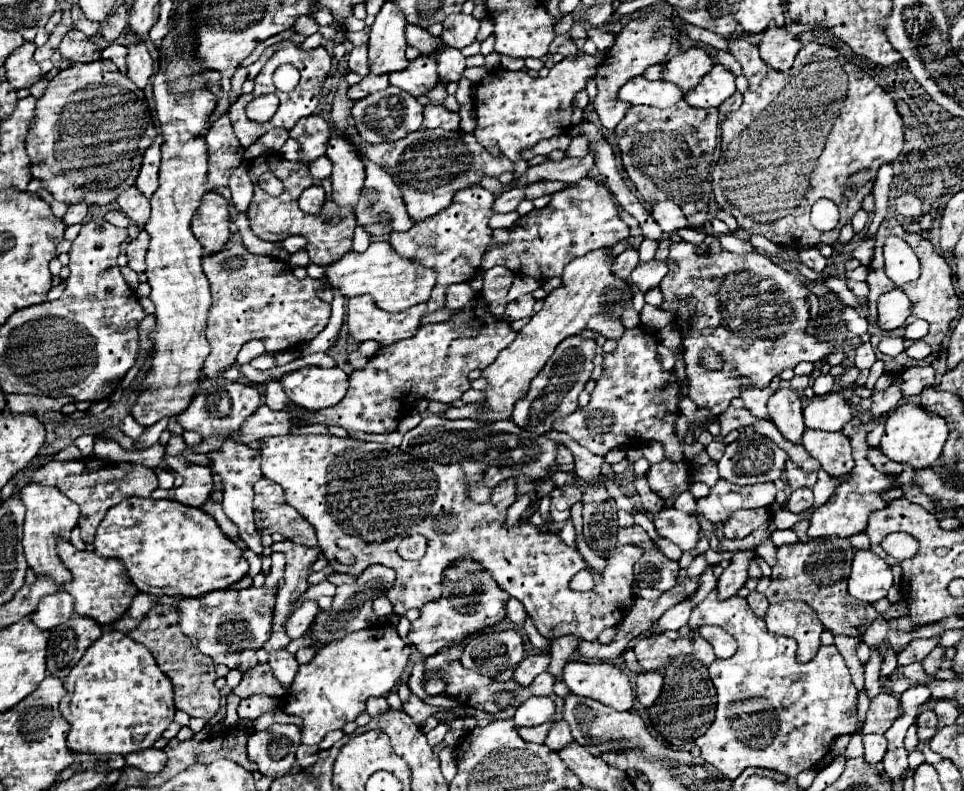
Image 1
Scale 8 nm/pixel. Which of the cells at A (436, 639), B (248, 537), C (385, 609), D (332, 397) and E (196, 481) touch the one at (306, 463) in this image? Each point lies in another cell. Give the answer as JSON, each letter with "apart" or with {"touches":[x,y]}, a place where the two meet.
{"A":{"touches":[473,560]},"B":{"touches":[261,463]},"C":{"touches":[390,602]},"D":"apart","E":"apart"}

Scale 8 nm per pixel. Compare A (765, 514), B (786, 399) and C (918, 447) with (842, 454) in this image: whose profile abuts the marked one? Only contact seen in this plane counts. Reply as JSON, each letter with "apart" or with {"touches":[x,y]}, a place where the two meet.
{"A":"apart","B":{"touches":[801,436]},"C":"apart"}

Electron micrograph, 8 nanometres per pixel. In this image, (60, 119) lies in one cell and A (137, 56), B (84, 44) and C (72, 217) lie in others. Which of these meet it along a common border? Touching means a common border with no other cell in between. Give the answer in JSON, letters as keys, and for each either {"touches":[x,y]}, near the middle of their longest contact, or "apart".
{"A":{"touches":[133,82]},"B":{"touches":[83,62]},"C":{"touches":[80,201]}}

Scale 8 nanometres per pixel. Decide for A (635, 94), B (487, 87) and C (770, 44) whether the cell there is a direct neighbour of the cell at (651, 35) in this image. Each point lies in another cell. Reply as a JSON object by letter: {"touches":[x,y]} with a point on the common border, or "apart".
{"A":{"touches":[620,88]},"B":{"touches":[596,69]},"C":"apart"}

